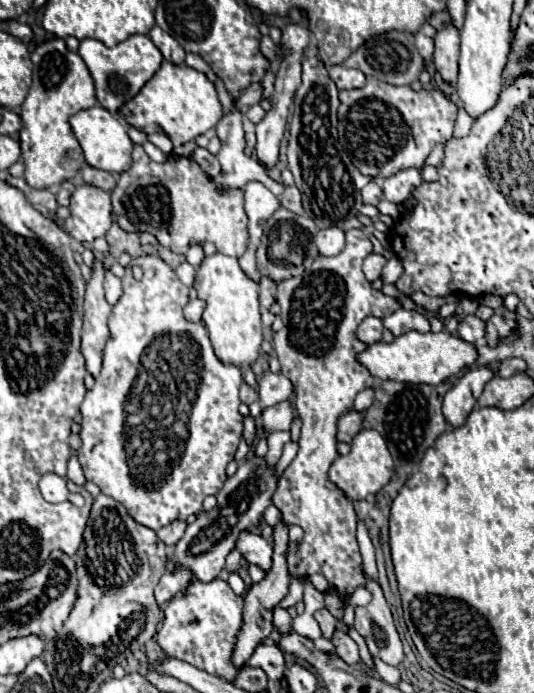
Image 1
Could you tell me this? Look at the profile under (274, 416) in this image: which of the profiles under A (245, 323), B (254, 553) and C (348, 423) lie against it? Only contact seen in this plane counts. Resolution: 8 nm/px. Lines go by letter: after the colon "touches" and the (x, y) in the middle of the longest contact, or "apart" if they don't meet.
A: apart
B: apart
C: apart

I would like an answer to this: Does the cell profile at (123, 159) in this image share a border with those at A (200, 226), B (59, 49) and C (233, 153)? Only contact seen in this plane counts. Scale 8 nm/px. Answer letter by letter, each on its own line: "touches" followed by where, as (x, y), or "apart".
A: touches (130, 160)
B: touches (73, 132)
C: apart

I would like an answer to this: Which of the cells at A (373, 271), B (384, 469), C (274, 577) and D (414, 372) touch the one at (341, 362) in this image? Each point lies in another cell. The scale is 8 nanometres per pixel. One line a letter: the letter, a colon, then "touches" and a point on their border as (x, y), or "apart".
A: touches (363, 270)
B: touches (334, 483)
C: touches (286, 561)
D: touches (363, 365)

